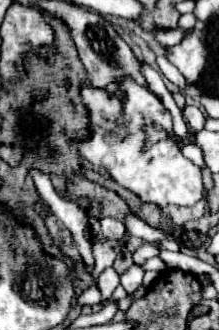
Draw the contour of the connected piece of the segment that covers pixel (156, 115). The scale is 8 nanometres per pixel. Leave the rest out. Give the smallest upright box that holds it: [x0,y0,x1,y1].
[79,83,203,206]

